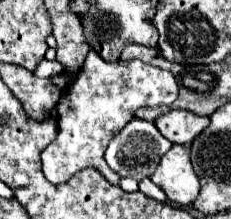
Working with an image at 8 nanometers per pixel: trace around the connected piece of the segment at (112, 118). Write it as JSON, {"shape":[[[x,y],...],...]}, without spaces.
{"shape":[[[89,50],[85,64],[71,90],[63,94],[59,108],[59,136],[41,153],[42,171],[51,184],[63,184],[75,172],[93,166],[107,176],[111,184],[119,184],[119,174],[111,172],[103,154],[109,142],[123,130],[131,118],[135,118],[141,106],[169,106],[177,100],[179,86],[175,78],[161,68],[149,66],[141,60],[131,62],[105,62]]]}

